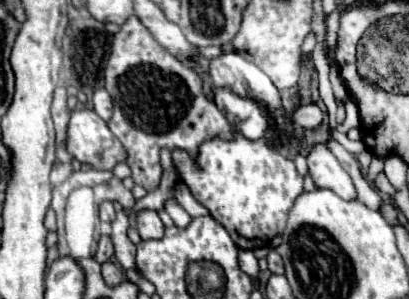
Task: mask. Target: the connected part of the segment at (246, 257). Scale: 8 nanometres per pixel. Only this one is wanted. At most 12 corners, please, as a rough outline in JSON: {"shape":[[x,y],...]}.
{"shape":[[239,250],[239,268],[259,280],[259,264],[251,250]]}

